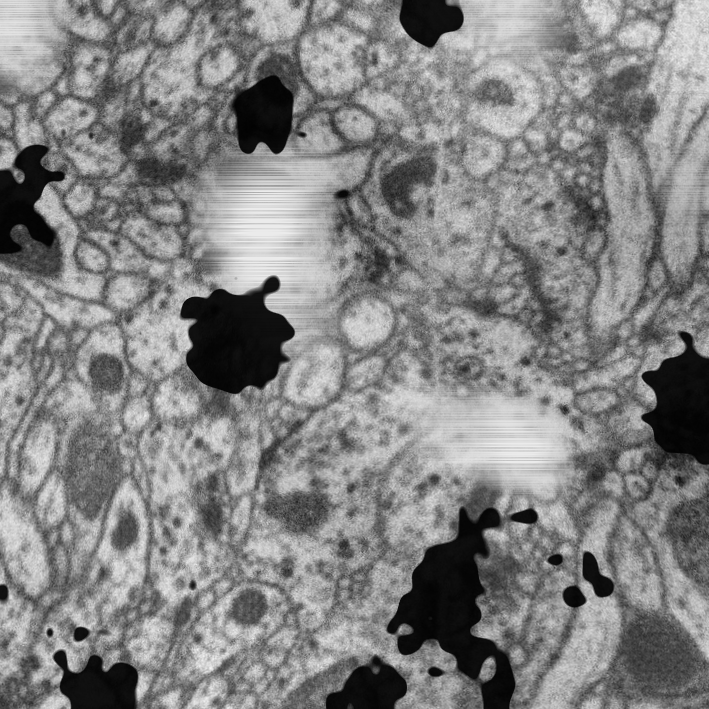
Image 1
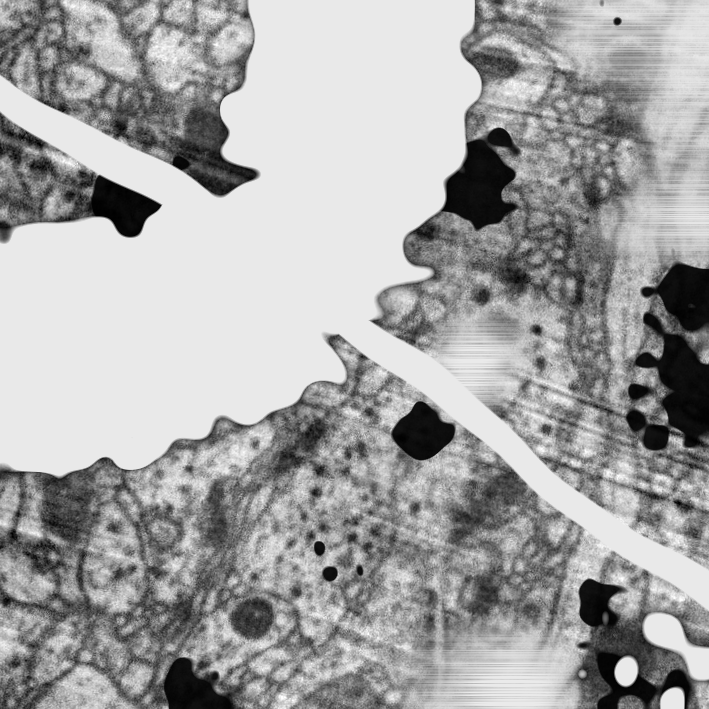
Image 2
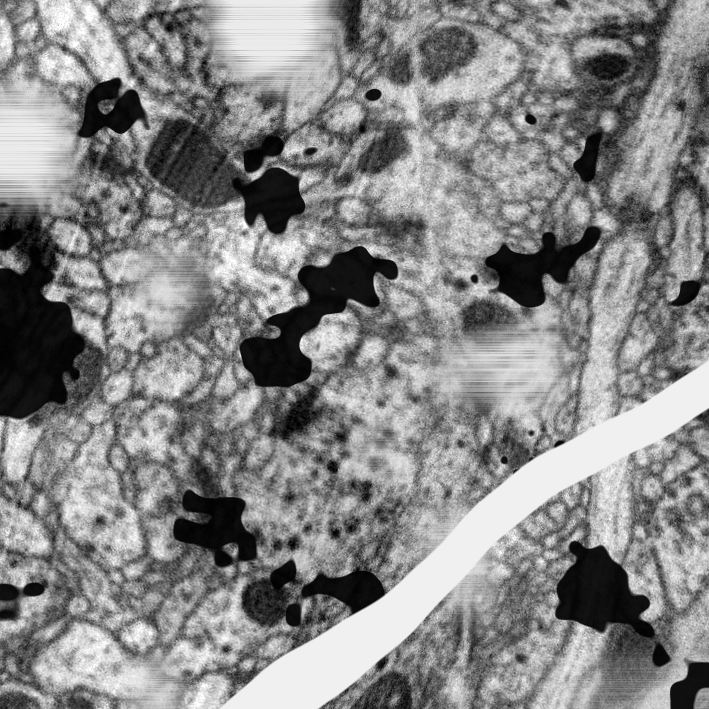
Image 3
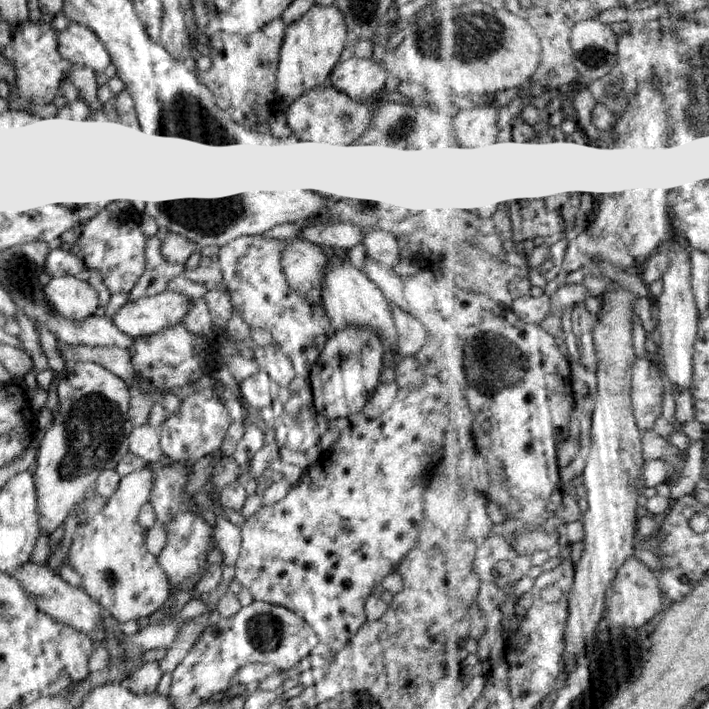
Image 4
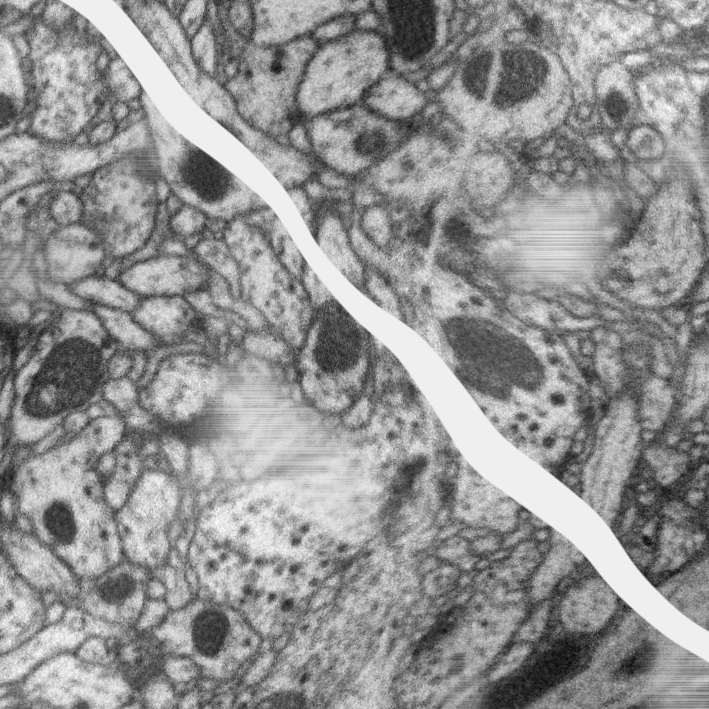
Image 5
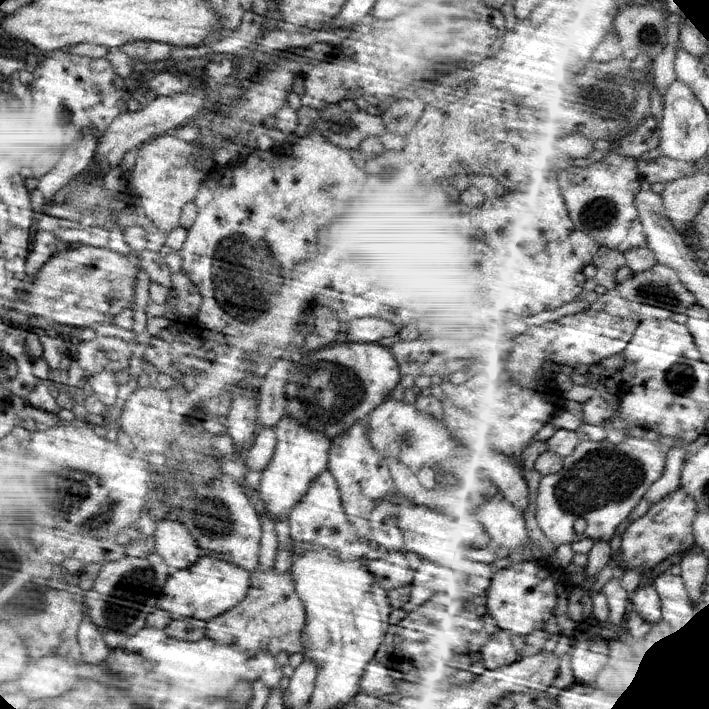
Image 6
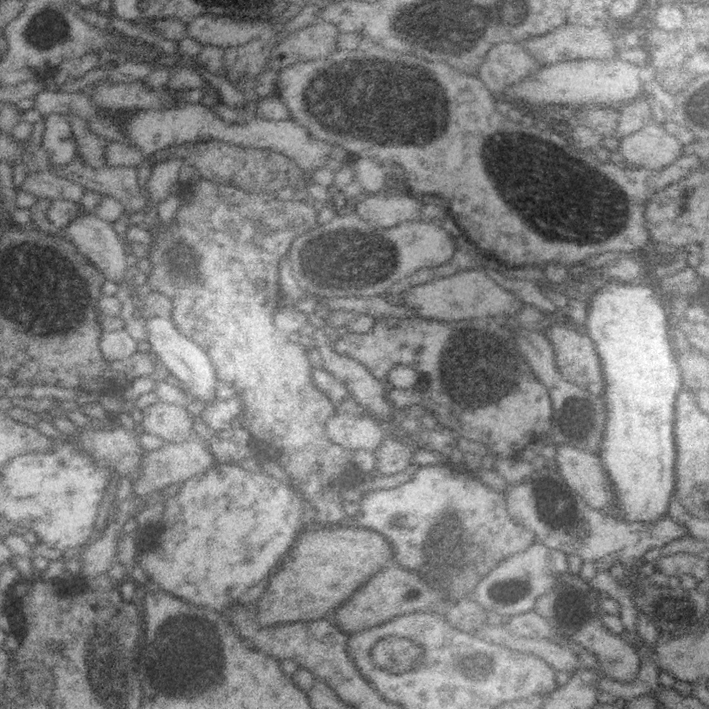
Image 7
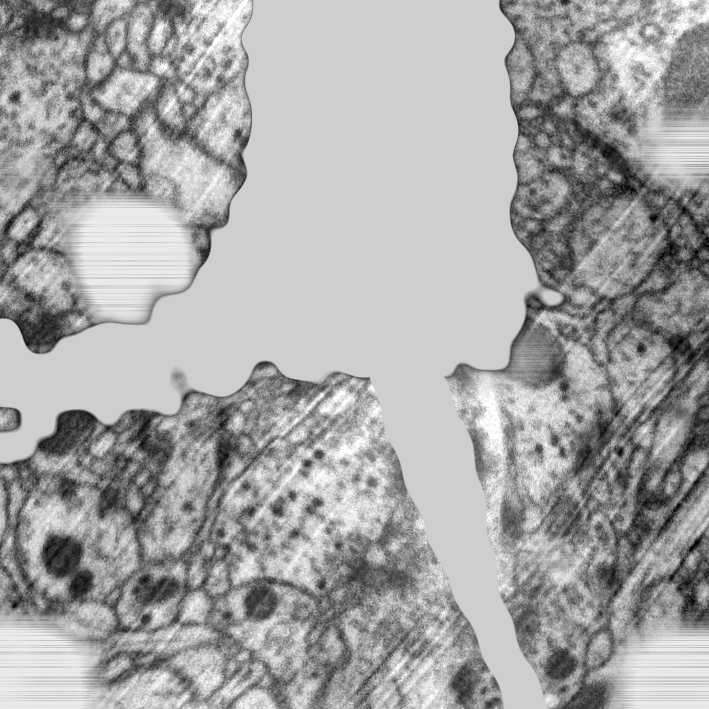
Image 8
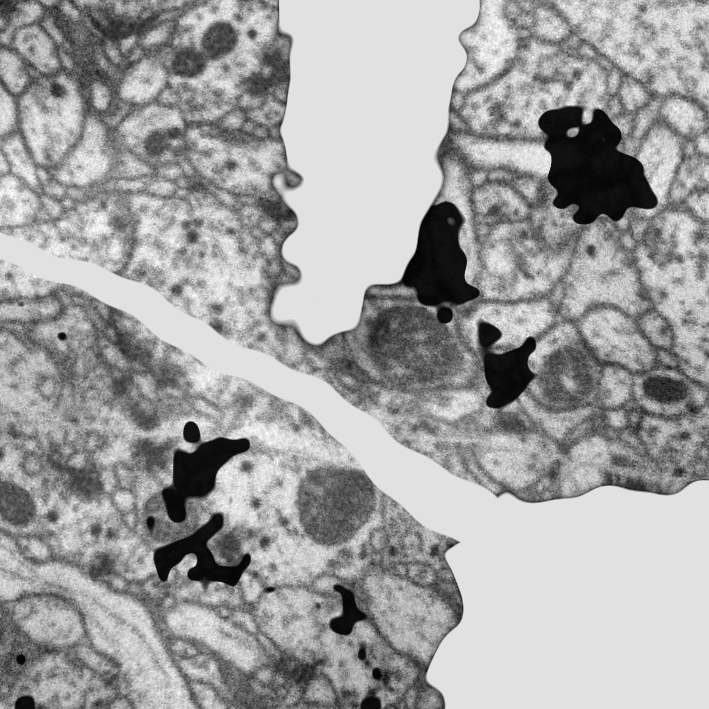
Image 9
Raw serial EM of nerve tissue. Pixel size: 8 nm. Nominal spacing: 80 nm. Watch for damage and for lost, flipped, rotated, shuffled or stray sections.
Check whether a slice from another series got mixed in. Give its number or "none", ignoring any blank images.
7

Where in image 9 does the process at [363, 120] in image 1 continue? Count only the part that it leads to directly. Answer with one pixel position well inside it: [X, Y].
[615, 388]

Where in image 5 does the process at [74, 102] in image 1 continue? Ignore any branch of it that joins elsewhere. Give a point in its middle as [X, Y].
[120, 80]

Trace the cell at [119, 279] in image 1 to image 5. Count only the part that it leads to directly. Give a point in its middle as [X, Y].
[169, 275]

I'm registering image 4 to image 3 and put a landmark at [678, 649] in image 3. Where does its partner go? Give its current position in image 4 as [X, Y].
[668, 647]

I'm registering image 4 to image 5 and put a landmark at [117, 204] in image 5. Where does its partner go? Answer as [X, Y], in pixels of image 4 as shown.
[104, 250]

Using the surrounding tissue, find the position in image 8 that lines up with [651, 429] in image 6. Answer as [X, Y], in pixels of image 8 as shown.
[62, 494]

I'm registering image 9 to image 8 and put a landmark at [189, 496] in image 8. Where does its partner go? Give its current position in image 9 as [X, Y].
[235, 168]

